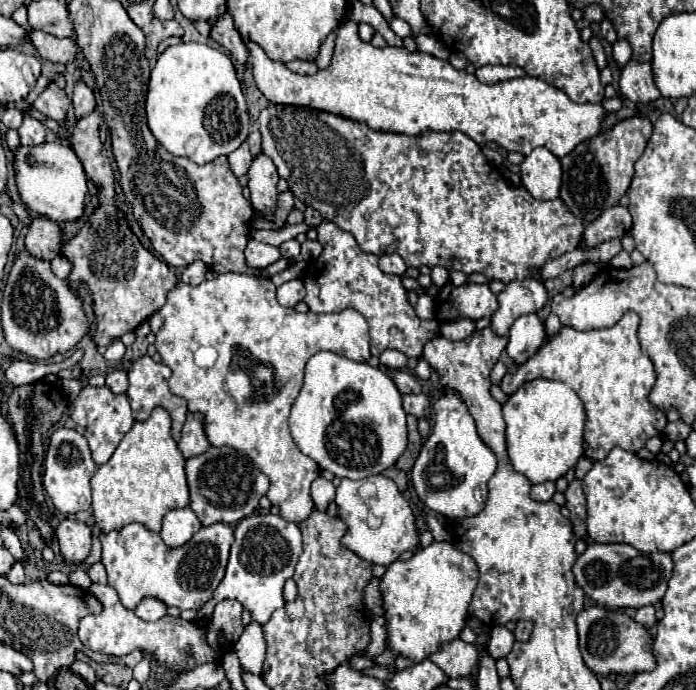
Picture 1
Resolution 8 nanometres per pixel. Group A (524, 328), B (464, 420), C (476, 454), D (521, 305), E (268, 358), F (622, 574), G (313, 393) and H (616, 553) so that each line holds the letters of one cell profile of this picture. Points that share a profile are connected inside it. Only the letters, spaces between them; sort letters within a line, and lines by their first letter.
A
B C
D
E
F H
G

